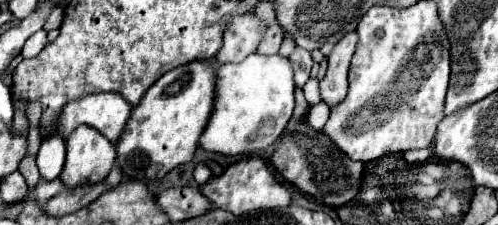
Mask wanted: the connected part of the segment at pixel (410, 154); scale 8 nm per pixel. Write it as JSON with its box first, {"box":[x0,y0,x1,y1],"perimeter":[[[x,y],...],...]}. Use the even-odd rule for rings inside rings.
{"box":[403,147,433,163],"perimeter":[[[429,147],[427,149],[413,149],[413,151],[405,151],[403,157],[407,163],[427,163],[433,157],[433,151]]]}

